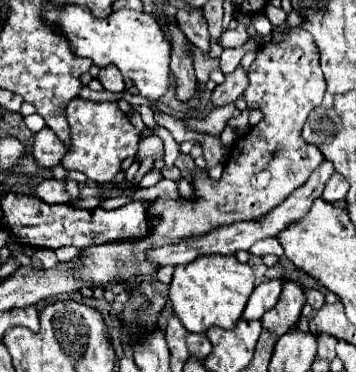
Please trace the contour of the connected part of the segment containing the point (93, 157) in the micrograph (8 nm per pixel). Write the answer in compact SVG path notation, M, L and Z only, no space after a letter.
M75 97L69 101L65 115L71 129L71 149L61 159L61 165L67 171L77 169L97 183L107 183L115 179L115 175L121 171L121 163L127 157L137 155L139 133L131 125L129 117L117 107L117 103L111 101L95 103L95 101Z

